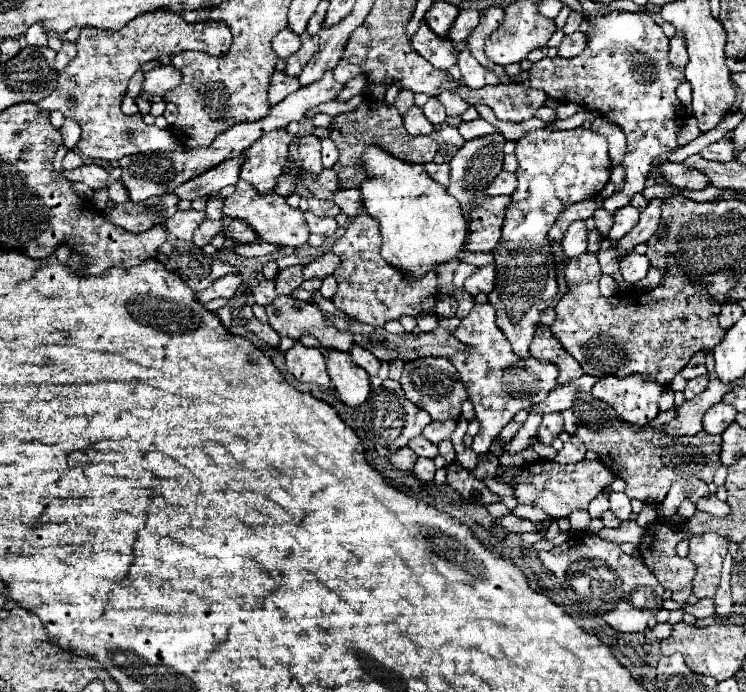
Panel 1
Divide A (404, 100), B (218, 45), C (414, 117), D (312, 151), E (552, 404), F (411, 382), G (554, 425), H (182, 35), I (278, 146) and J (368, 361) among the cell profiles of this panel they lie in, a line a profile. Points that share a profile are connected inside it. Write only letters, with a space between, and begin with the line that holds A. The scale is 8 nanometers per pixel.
A
B H
C
D
E
F
G
I
J

